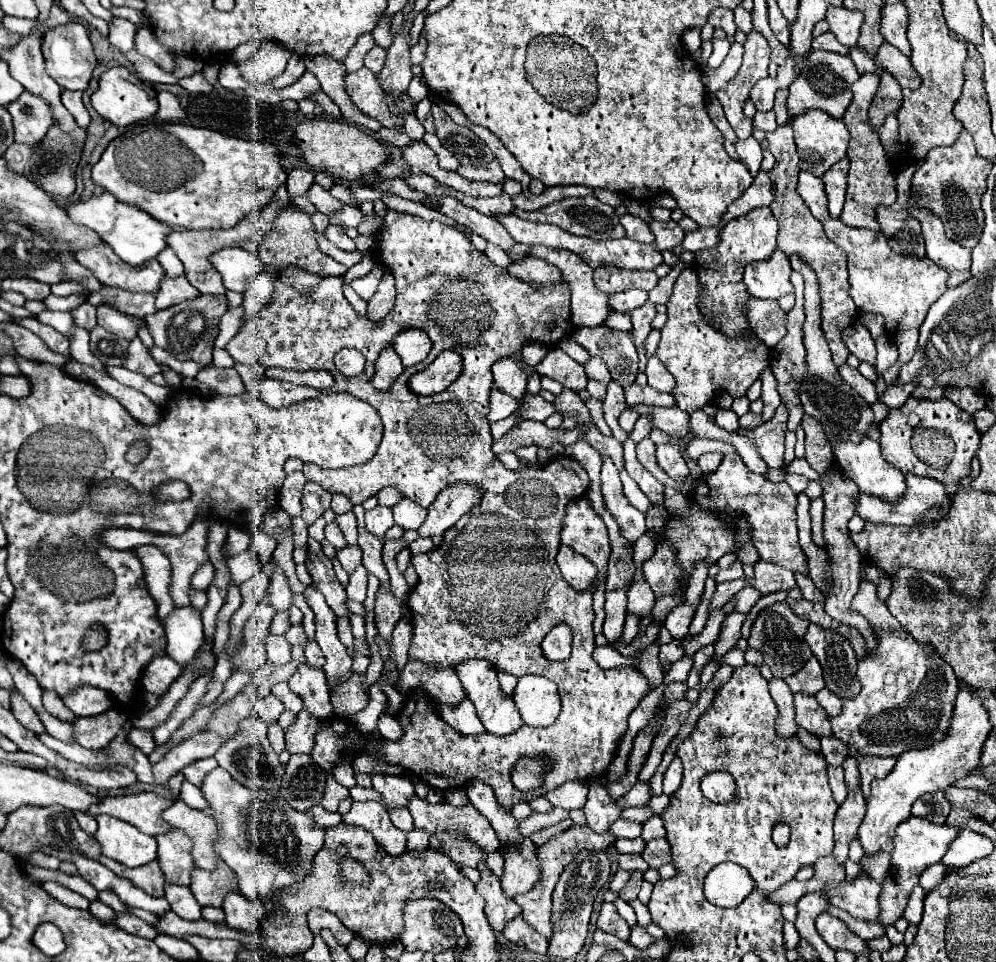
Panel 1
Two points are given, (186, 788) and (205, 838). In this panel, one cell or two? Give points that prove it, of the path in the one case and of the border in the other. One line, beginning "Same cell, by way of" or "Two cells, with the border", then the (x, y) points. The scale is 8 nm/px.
Two cells, with the border (178, 798), (189, 805), (189, 807), (193, 807), (193, 809), (199, 809), (199, 811), (212, 814)

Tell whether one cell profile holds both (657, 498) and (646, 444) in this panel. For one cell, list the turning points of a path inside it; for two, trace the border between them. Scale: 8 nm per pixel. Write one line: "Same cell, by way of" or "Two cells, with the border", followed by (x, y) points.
Two cells, with the border (636, 444), (636, 457), (638, 461), (664, 487)

